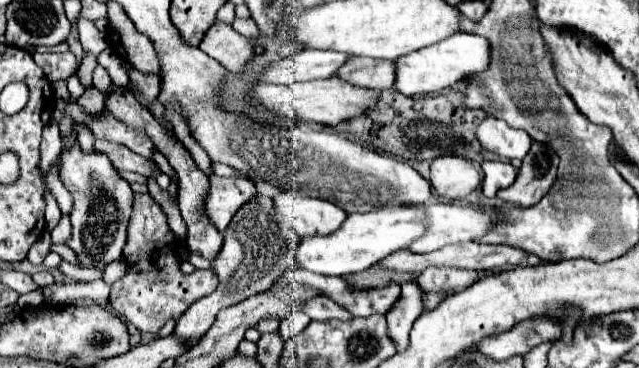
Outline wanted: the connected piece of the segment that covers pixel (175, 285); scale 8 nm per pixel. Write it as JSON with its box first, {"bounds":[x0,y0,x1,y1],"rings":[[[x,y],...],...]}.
{"bounds":[109,192,217,334],"rings":[[[149,192],[135,194],[135,206],[129,220],[123,258],[127,262],[127,274],[111,286],[109,304],[117,316],[125,318],[145,334],[157,334],[169,318],[177,320],[195,300],[211,294],[217,288],[215,272],[181,272],[179,260],[175,256],[175,234],[171,232],[163,210]]]}

